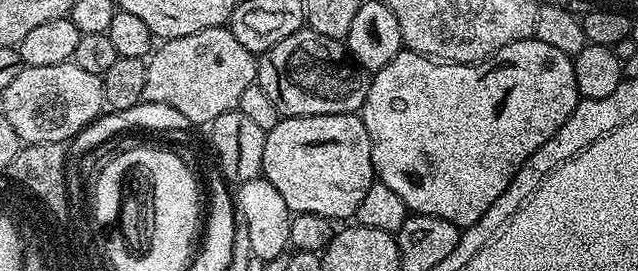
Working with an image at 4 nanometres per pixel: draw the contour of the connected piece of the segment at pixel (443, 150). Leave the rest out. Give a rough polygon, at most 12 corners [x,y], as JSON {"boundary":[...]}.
{"boundary":[[401,49],[362,112],[376,179],[474,225],[574,113],[573,56]]}

